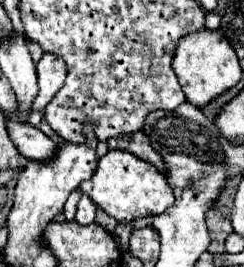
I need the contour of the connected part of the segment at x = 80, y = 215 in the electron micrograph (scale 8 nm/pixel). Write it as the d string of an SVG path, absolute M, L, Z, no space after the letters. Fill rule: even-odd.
M82 196L78 202L78 210L76 210L76 220L80 224L92 224L96 216L96 206L88 196Z

